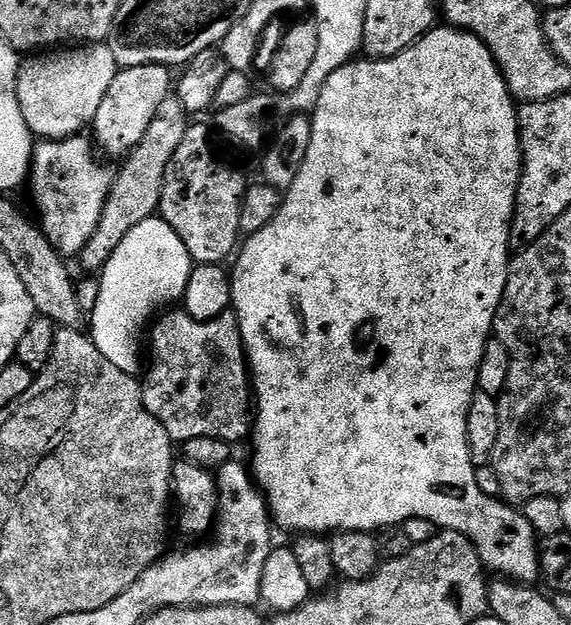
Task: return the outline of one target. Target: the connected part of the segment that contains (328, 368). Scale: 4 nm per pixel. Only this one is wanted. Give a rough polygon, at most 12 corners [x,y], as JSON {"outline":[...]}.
{"outline":[[436,25],[337,68],[230,267],[299,536],[540,581],[467,417],[519,111]]}

